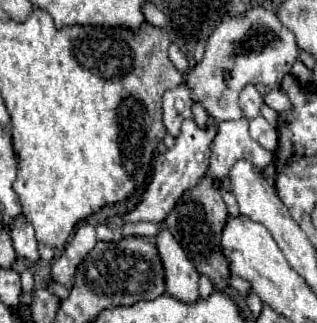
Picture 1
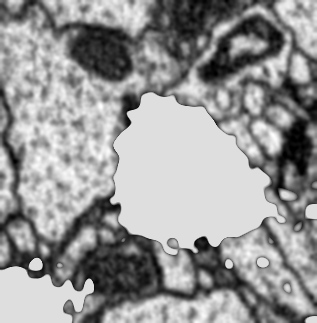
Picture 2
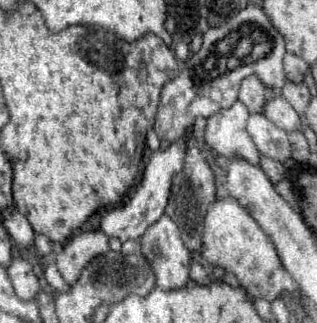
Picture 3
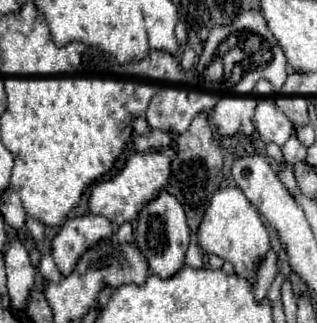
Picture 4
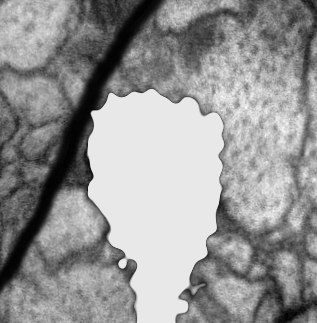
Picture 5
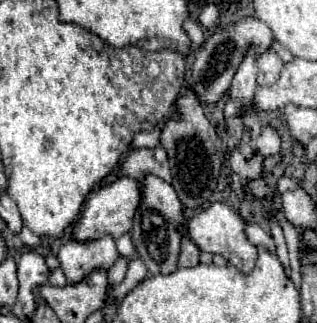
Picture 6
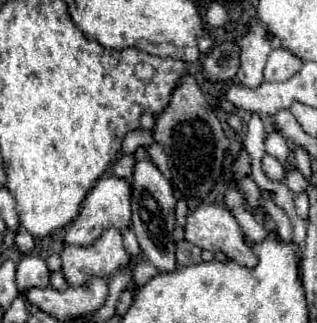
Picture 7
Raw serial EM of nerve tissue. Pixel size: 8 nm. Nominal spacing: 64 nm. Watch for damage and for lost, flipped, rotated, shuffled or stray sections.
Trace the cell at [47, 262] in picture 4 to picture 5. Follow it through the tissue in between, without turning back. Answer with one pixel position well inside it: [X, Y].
[259, 270]

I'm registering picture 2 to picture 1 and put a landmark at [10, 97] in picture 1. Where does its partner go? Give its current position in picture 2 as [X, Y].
[10, 97]

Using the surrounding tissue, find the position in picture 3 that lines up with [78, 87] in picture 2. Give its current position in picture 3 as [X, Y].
[81, 87]

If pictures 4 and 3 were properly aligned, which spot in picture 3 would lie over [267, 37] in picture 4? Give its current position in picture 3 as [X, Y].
[265, 30]

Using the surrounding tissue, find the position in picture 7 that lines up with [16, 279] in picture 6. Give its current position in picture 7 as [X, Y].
[11, 284]

